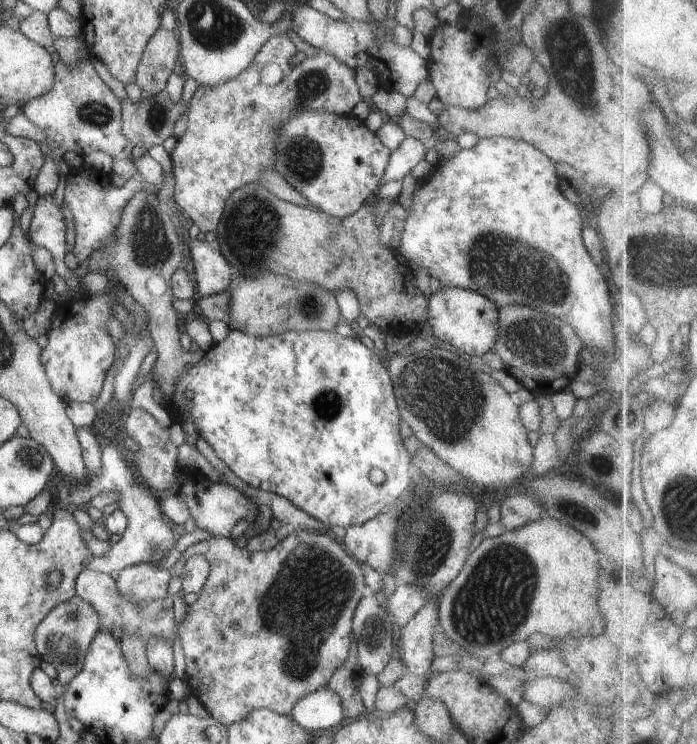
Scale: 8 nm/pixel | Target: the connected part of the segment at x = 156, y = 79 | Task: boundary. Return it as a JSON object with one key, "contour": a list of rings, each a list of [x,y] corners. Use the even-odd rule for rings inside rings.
{"contour":[[[159,28],[148,41],[139,67],[136,84],[146,96],[156,96],[165,90],[170,75],[180,70],[180,45],[176,30]]]}

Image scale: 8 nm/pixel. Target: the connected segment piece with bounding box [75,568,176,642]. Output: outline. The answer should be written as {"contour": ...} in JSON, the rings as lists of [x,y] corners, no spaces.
{"contour":[[[85,568],[76,577],[75,591],[76,595],[89,602],[98,611],[101,618],[101,629],[109,630],[111,635],[119,641],[128,633],[136,636],[140,635],[146,642],[152,636],[157,636],[170,642],[175,637],[176,623],[172,596],[162,600],[133,603],[118,592],[116,581],[111,575],[93,571],[91,568]]]}

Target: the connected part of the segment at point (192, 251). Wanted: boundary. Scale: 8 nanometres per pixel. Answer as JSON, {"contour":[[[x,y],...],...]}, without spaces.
{"contour":[[[191,240],[187,253],[194,264],[196,292],[207,297],[226,291],[234,275],[234,268],[215,244]]]}

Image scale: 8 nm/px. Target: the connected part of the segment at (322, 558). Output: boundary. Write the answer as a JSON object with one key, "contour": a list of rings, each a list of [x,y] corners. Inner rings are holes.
{"contour":[[[293,531],[284,540],[278,541],[267,551],[249,551],[241,549],[230,537],[215,537],[198,541],[190,545],[188,550],[199,552],[210,563],[211,569],[207,581],[198,594],[198,599],[191,606],[188,605],[188,614],[184,622],[178,627],[186,663],[186,681],[191,692],[203,704],[214,720],[221,722],[225,727],[232,723],[244,720],[254,709],[270,709],[274,713],[290,715],[292,707],[305,696],[318,689],[324,689],[336,672],[336,669],[345,664],[345,660],[351,649],[353,628],[353,614],[363,597],[364,574],[361,564],[353,559],[345,550],[343,542],[337,538],[330,538],[326,534],[318,534],[316,531]]]}

